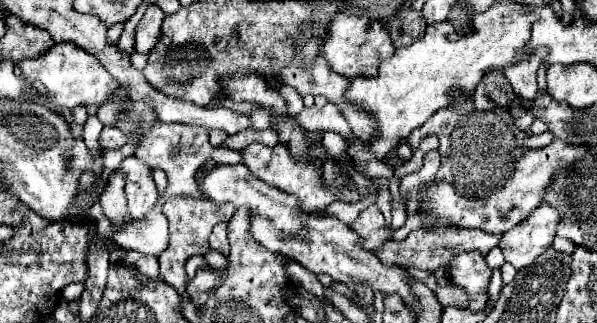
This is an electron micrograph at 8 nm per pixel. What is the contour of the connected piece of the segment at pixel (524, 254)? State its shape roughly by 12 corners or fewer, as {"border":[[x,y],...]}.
{"border":[[540,204],[504,232],[504,260],[516,270],[552,244],[560,216]]}

